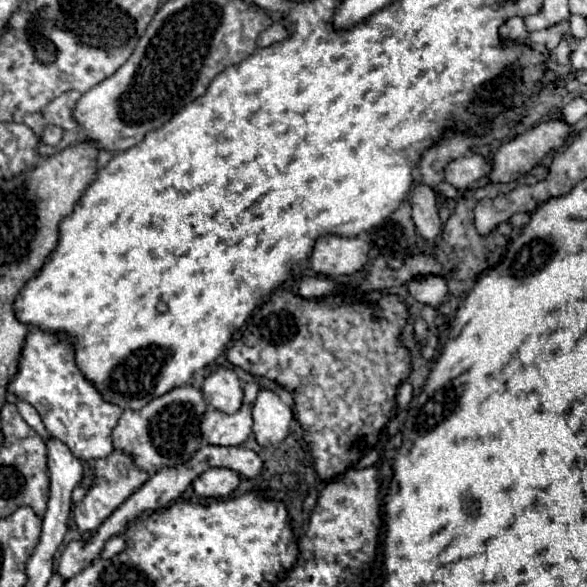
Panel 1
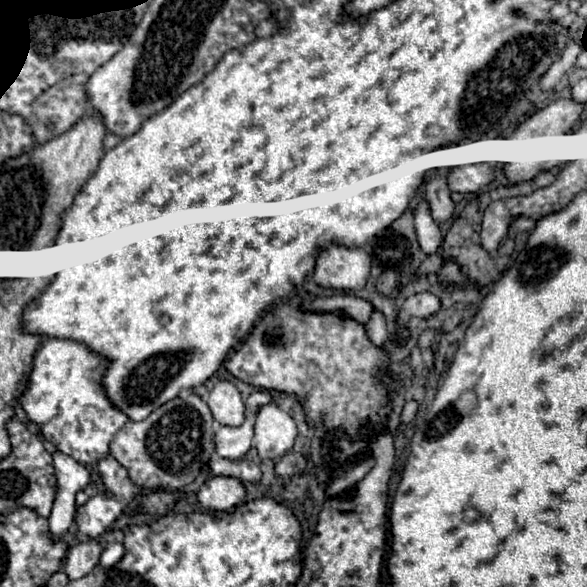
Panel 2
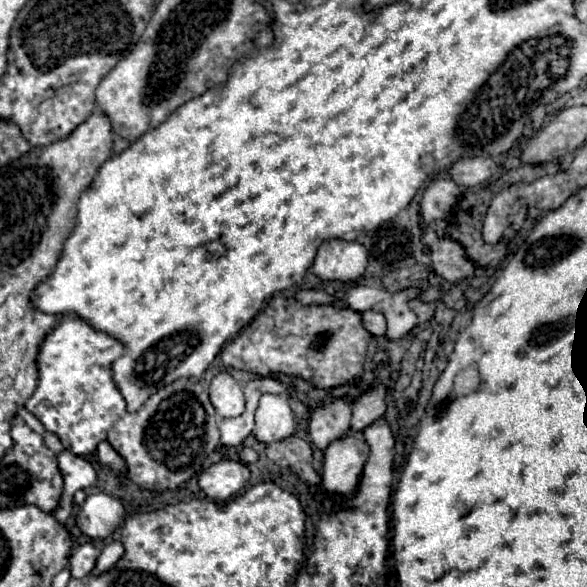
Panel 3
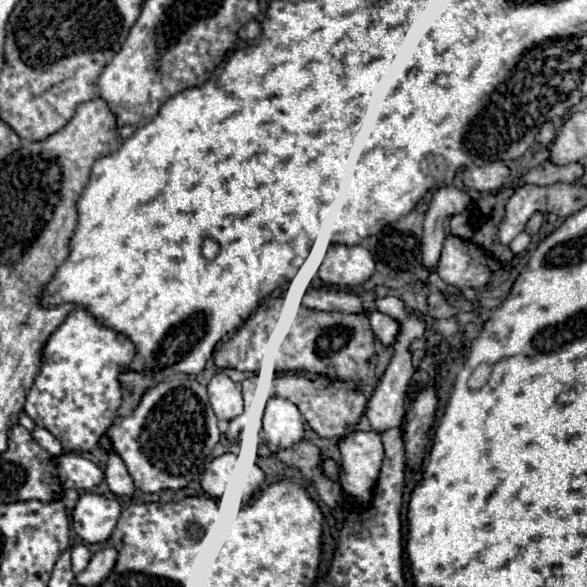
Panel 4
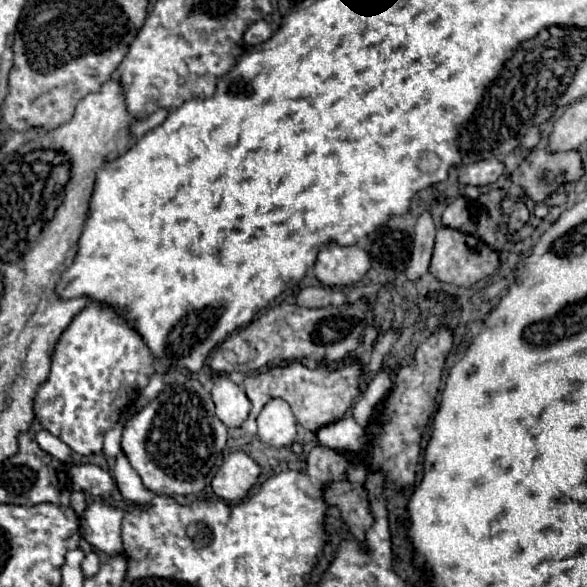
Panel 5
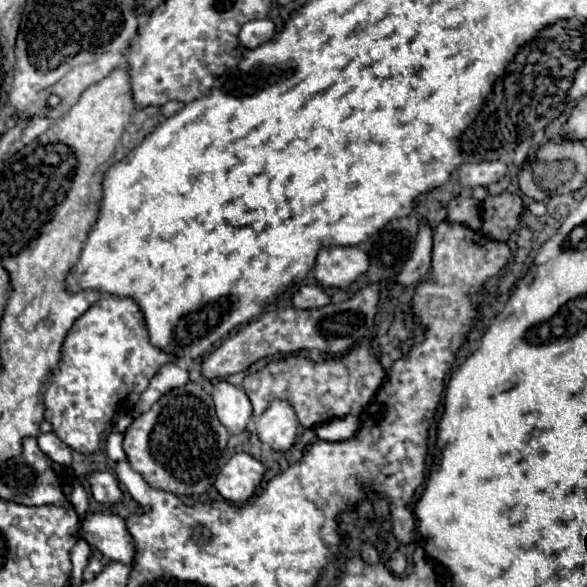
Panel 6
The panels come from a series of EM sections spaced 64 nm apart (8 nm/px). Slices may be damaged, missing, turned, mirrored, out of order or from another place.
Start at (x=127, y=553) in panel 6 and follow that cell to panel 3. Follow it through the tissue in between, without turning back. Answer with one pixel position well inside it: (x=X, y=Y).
(x=99, y=517)

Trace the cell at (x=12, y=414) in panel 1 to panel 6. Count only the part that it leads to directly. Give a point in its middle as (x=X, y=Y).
(x=32, y=479)

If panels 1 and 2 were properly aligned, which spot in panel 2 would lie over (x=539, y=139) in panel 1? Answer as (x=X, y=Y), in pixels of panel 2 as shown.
(x=537, y=127)

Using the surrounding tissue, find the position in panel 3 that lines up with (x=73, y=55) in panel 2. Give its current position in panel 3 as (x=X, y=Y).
(x=75, y=66)

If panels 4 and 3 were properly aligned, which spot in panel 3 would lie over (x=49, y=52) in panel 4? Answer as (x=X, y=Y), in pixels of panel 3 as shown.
(x=55, y=55)

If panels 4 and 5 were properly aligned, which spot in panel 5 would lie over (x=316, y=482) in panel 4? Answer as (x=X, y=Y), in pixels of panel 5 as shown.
(x=305, y=477)

